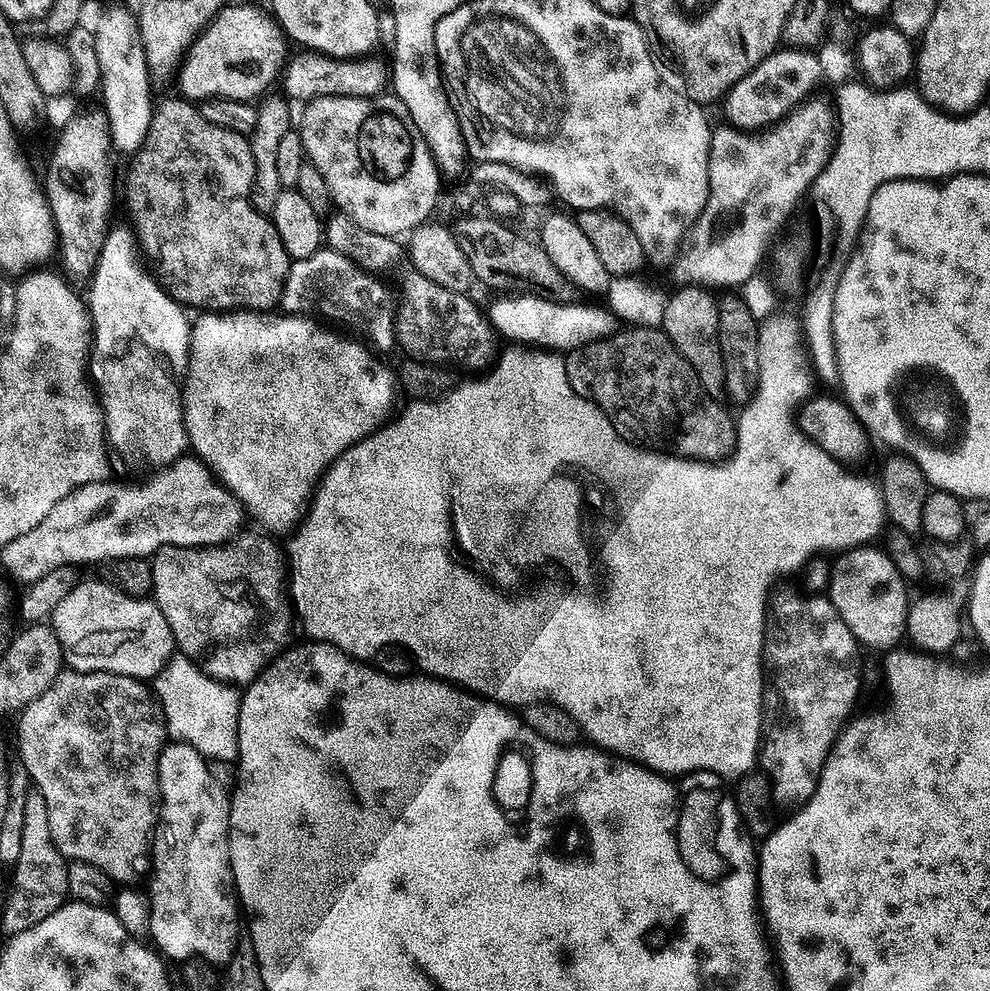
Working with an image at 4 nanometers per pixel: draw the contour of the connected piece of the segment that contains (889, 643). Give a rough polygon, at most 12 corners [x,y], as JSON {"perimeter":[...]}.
{"perimeter":[[872,547],[835,557],[826,595],[865,649],[908,630],[909,585]]}

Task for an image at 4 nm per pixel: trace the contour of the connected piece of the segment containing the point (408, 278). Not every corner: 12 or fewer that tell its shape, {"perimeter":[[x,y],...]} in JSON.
{"perimeter":[[408,270],[396,344],[430,365],[483,373],[498,336],[463,292]]}

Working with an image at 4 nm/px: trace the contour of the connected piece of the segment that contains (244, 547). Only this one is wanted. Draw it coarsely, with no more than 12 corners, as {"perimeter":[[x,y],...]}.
{"perimeter":[[272,539],[151,557],[178,652],[247,686],[289,647]]}

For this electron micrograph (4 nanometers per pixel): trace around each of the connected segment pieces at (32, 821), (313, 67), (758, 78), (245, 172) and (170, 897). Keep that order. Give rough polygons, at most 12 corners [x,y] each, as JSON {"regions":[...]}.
{"regions":[[[28,791],[11,869],[16,932],[69,899],[46,798]],[[300,50],[282,72],[293,101],[379,96],[389,65]],[[774,51],[728,91],[725,121],[759,130],[796,99],[796,56]],[[152,109],[124,204],[173,300],[267,313],[290,258],[249,137]],[[165,743],[148,936],[223,966],[242,940],[229,793]]]}

